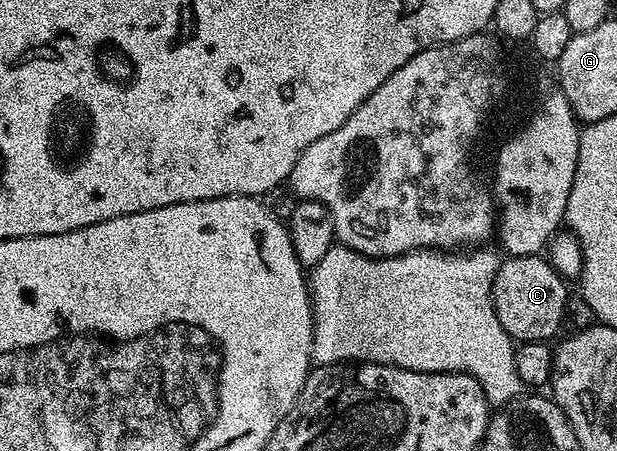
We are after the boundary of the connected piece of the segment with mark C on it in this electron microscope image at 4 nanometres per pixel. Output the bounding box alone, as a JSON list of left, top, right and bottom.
[494,255,568,342]

